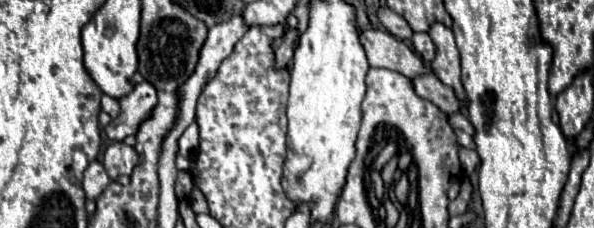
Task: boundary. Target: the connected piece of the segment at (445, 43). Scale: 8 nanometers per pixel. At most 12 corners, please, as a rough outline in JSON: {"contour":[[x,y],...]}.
{"contour":[[433,23],[433,73],[465,97],[461,59],[449,27]]}

